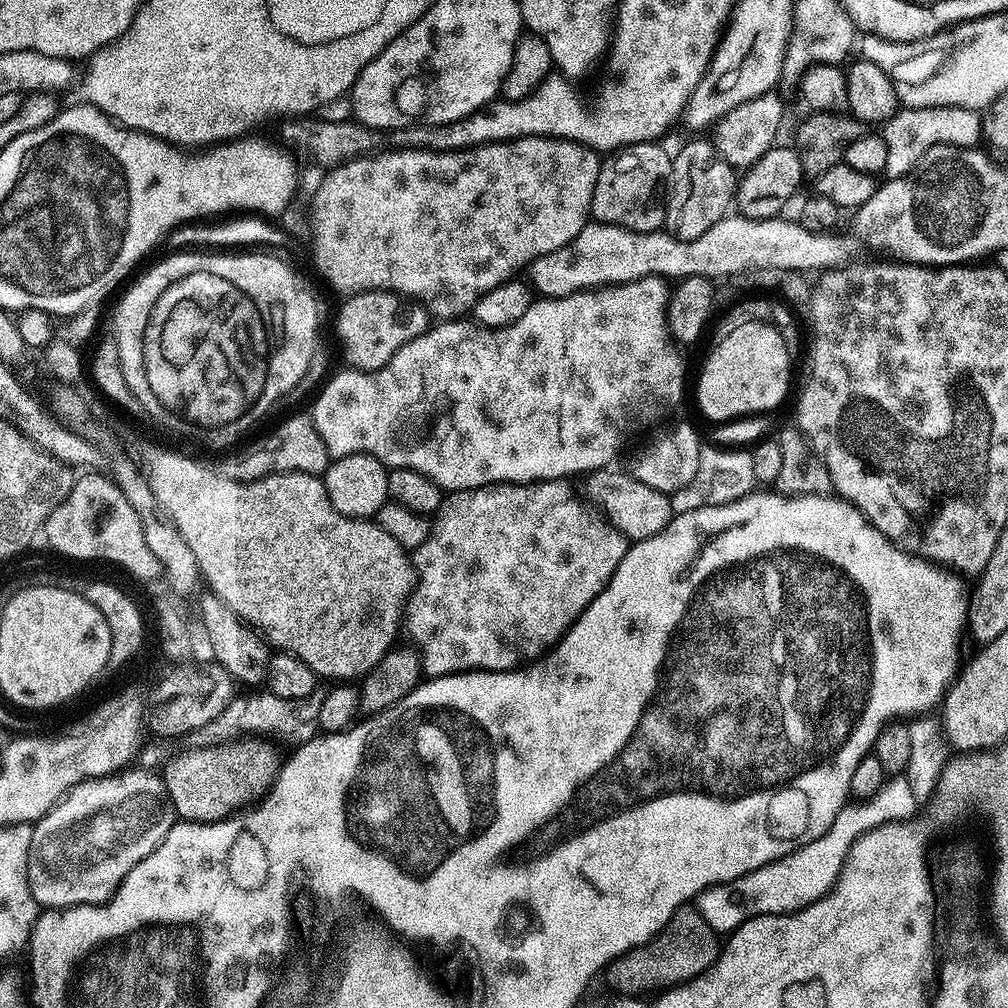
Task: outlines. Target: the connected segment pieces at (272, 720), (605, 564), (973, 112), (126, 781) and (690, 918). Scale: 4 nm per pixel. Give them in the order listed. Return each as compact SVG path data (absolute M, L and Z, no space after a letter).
M260 690L257 696L240 696L237 695L226 706L218 718L214 718L212 724L205 728L199 728L194 733L195 739L201 745L217 743L218 738L236 738L241 734L251 734L256 738L271 738L273 741L281 742L285 740L291 746L305 744L307 740L313 739L317 735L318 710L322 706L324 692L317 690L311 692L306 698L291 700L290 698L278 698L278 694L267 690Z
M567 479L542 480L531 484L487 484L481 488L471 488L465 492L453 492L445 495L440 509L430 524L426 542L411 553L412 567L416 569L416 583L404 605L403 631L413 640L415 651L420 654L420 667L428 678L450 676L461 672L479 670L481 672L507 672L515 670L525 662L535 662L542 654L555 648L557 642L567 634L573 622L602 594L602 590L614 578L614 570L628 553L628 537L616 529L612 521L599 511L591 512L580 500L572 497L572 488Z
M962 106L901 107L882 125L886 142L886 166L883 175L888 178L904 176L930 150L939 144L974 148L982 140L982 116L975 108Z
M129 766L111 776L75 784L46 815L32 824L28 851L30 894L34 894L37 905L45 909L72 908L75 904L103 904L115 892L124 876L159 846L177 820L163 779L143 766Z
M685 906L673 914L670 922L666 922L666 926L653 940L631 948L625 956L608 965L608 984L613 988L613 993L637 998L647 997L647 992L656 994L661 990L675 988L677 984L686 984L705 972L716 961L721 947L718 933L708 925L706 918L702 918L695 907Z

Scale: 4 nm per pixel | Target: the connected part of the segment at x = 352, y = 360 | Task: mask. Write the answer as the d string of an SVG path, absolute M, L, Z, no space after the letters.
M357 292L349 295L336 316L336 336L344 347L344 360L349 369L377 372L414 338L430 327L430 313L423 304L399 296L396 292Z

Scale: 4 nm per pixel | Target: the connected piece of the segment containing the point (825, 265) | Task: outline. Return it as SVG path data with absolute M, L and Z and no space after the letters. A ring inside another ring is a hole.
M729 214L723 216L718 222L714 222L714 226L710 226L710 230L706 230L706 234L702 234L702 238L697 240L679 240L667 230L659 232L631 232L625 228L619 228L613 224L598 224L589 222L583 230L577 234L566 246L562 246L558 250L554 250L550 254L542 254L542 258L538 258L534 265L536 271L536 284L534 288L541 297L551 298L553 296L569 296L575 292L582 292L585 288L598 288L607 286L609 284L625 284L626 282L634 282L641 280L647 276L659 276L661 278L669 278L668 276L676 276L675 278L683 278L686 276L707 276L709 278L717 278L716 276L725 276L725 278L734 277L740 271L754 270L760 267L774 267L781 270L798 271L803 274L810 273L811 268L815 270L827 270L830 268L838 268L849 263L850 256L848 256L848 242L846 239L836 236L837 234L829 234L827 232L811 232L806 230L795 219L784 220L785 218L777 218L775 220L751 220L739 214Z

